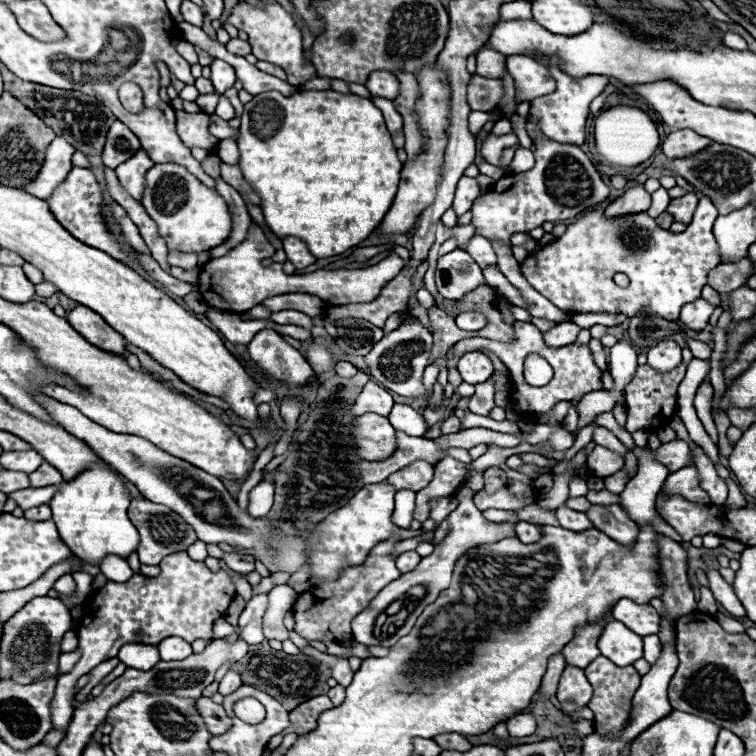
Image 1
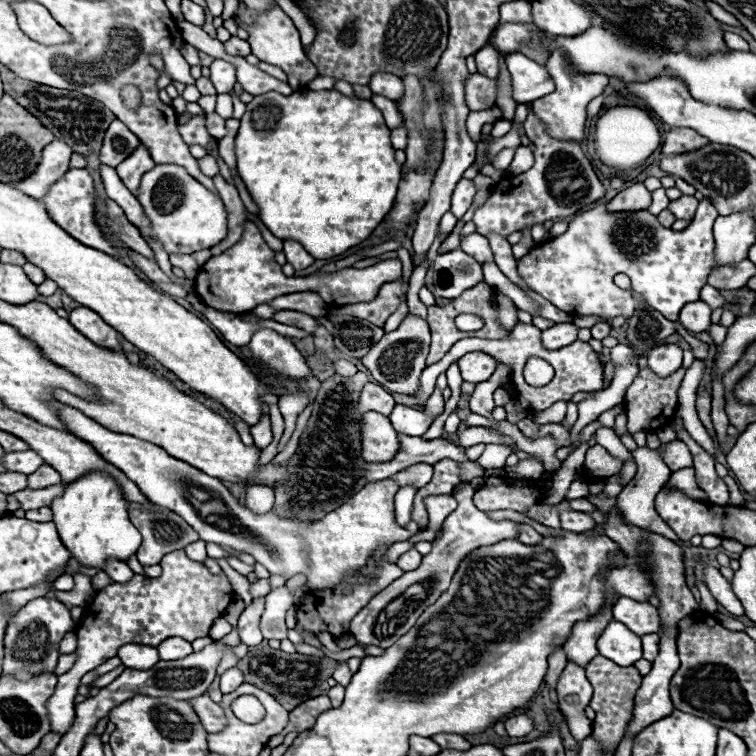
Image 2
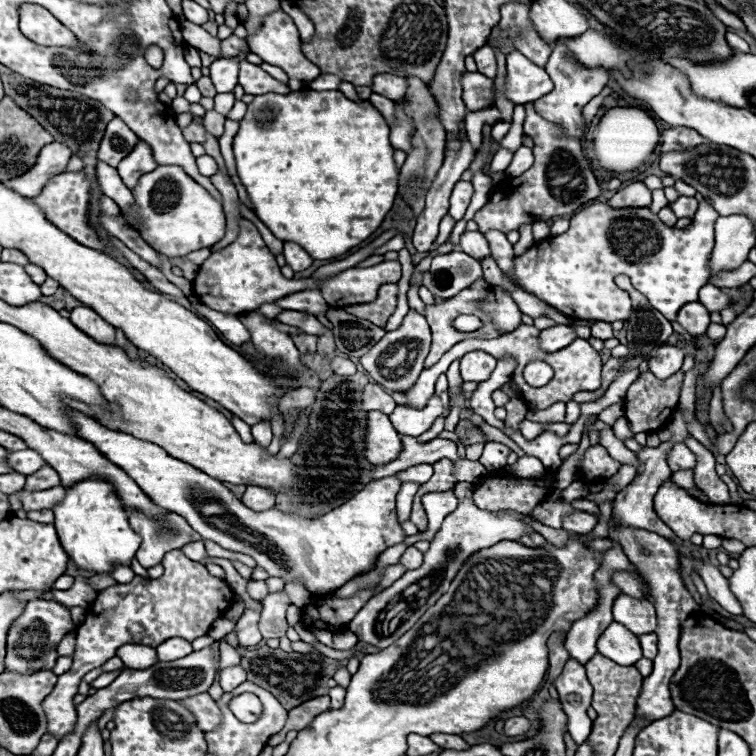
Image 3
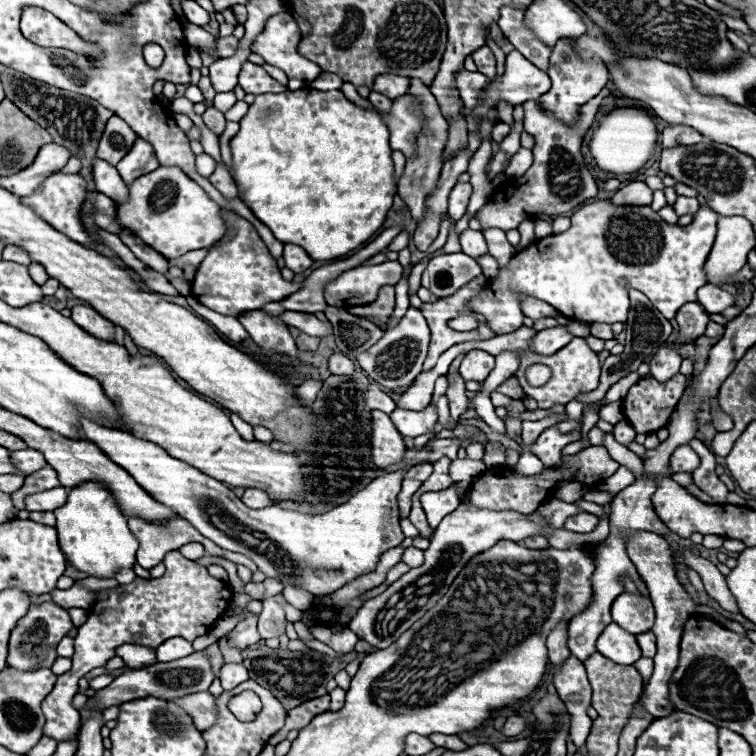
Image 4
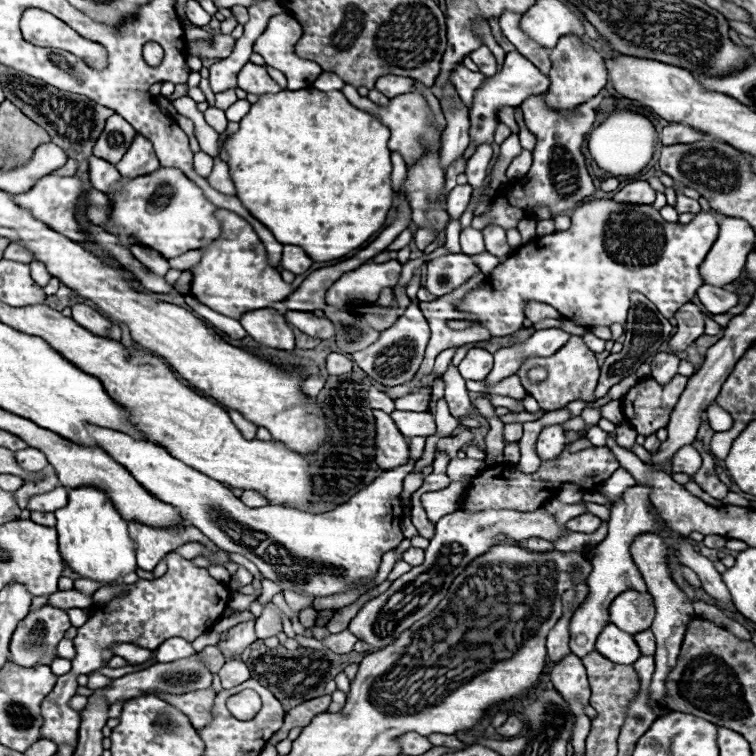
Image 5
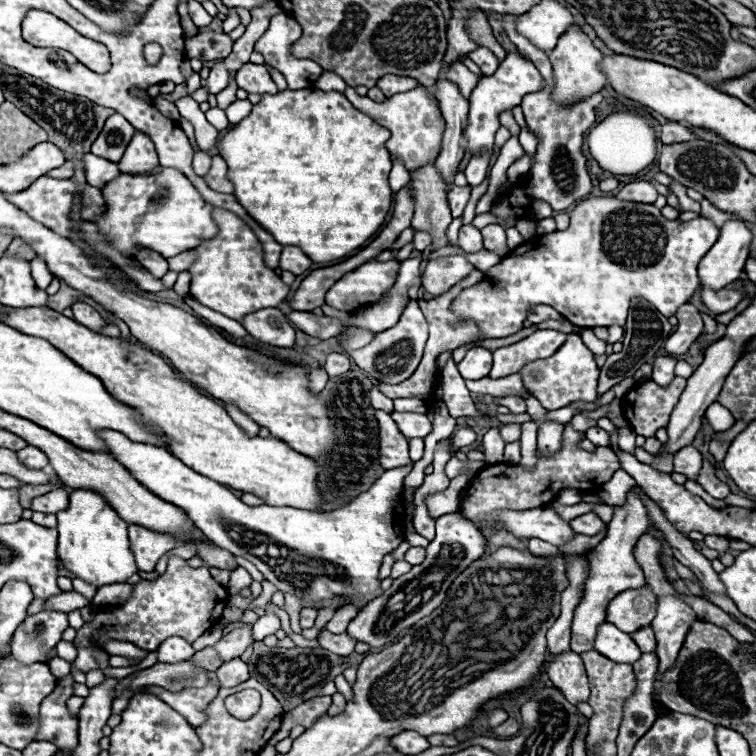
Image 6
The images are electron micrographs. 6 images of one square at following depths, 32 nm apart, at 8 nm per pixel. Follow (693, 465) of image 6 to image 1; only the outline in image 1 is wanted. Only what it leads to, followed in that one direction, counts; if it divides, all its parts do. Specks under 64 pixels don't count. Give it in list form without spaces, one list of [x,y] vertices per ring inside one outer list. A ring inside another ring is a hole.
[[[680,438],[662,444],[654,454],[670,472],[676,472],[676,470],[680,470],[680,468],[690,464],[689,446]]]

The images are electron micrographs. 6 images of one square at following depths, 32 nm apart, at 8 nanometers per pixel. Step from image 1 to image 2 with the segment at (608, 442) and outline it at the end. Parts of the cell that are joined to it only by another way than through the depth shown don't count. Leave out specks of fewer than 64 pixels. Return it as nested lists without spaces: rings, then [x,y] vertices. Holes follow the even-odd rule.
[[[600,428],[600,430],[596,430],[596,442],[598,442],[600,446],[604,446],[614,458],[620,458],[622,462],[632,460],[632,452],[620,442],[620,438],[614,434],[614,430],[610,430],[610,428]]]

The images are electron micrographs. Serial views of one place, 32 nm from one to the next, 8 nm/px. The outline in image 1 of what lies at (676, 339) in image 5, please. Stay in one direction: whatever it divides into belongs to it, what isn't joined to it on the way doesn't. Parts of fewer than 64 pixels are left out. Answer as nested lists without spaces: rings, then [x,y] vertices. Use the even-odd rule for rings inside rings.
[[[698,298],[686,306],[682,306],[682,312],[680,312],[680,322],[684,324],[684,328],[688,330],[694,330],[694,332],[700,332],[708,326],[708,320],[710,320],[710,314],[712,314],[714,306],[708,304],[706,300]]]

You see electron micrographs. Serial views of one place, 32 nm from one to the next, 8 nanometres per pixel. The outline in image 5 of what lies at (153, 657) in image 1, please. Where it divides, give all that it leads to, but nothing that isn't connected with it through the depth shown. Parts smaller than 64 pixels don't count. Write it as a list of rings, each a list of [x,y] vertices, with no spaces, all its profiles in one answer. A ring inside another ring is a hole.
[[[120,642],[120,644],[112,644],[110,650],[112,650],[114,656],[122,656],[122,658],[128,660],[132,666],[142,664],[142,662],[146,662],[146,660],[152,656],[152,650],[146,650],[146,648],[140,648],[140,646],[136,646],[136,644],[128,644],[128,642],[124,642],[124,644],[122,644],[122,642]]]

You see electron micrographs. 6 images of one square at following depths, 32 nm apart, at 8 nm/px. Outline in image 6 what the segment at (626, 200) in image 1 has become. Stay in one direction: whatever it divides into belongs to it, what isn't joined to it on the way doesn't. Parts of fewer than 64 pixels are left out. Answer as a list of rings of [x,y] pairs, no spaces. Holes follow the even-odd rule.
[[[632,182],[632,184],[626,184],[620,194],[616,196],[620,200],[634,200],[634,202],[646,202],[646,204],[654,204],[656,198],[658,198],[658,192],[656,188],[652,186],[652,182]]]

